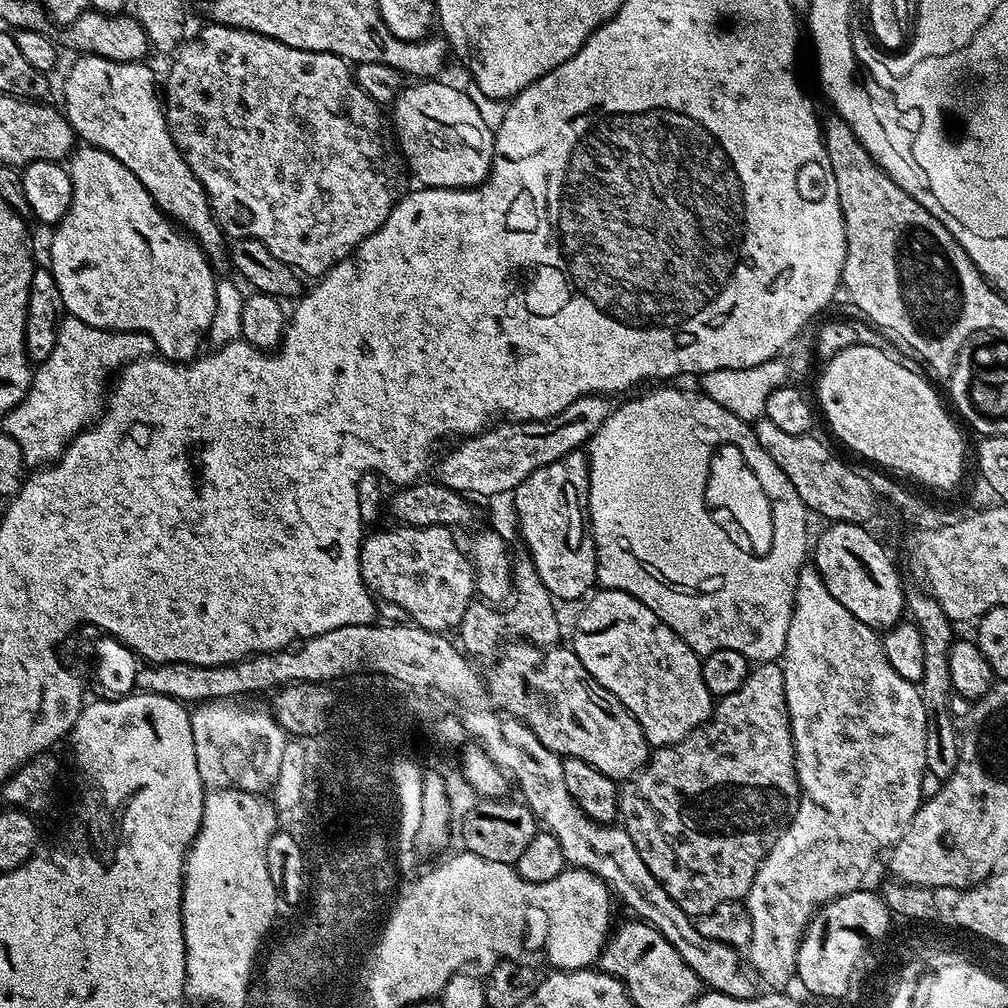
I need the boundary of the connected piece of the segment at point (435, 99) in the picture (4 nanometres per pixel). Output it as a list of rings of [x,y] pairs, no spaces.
[[[436,78],[423,82],[412,82],[401,91],[391,105],[390,120],[394,125],[394,139],[404,157],[407,171],[420,179],[425,188],[475,188],[488,177],[494,154],[496,137],[490,126],[482,122],[478,109],[468,96],[467,91],[455,88],[452,84],[439,84]]]

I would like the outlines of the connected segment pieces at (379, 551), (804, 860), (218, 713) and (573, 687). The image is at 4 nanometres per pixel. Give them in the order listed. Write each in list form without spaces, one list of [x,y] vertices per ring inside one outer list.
[[[392,526],[381,532],[372,532],[363,537],[360,545],[360,573],[364,584],[373,597],[381,596],[392,604],[397,604],[404,612],[409,612],[411,619],[419,628],[428,628],[431,632],[447,633],[448,628],[459,625],[462,614],[468,604],[473,603],[476,592],[476,577],[472,570],[471,559],[456,545],[452,537],[453,529],[448,526],[426,526],[410,528]]]
[[[805,566],[798,574],[798,586],[794,590],[794,606],[790,614],[790,630],[786,630],[786,646],[782,657],[784,681],[786,682],[786,706],[788,707],[788,725],[792,728],[792,741],[796,751],[796,777],[800,783],[801,793],[806,797],[801,799],[792,814],[792,819],[784,827],[779,838],[772,843],[771,850],[762,858],[758,866],[758,874],[754,874],[754,882],[746,897],[746,907],[750,914],[750,942],[746,949],[752,968],[765,980],[768,986],[784,986],[796,975],[796,959],[798,946],[808,929],[812,915],[820,909],[820,905],[829,904],[839,896],[845,896],[857,891],[868,872],[868,867],[876,860],[876,855],[887,853],[892,845],[897,844],[906,834],[914,814],[920,809],[925,799],[922,794],[922,782],[928,771],[926,766],[926,710],[922,707],[922,698],[917,685],[912,684],[902,674],[894,671],[894,666],[886,662],[883,639],[877,629],[866,626],[866,622],[858,622],[830,590],[822,582],[818,570],[814,566]]]
[[[236,698],[206,700],[191,709],[194,758],[198,758],[198,774],[209,789],[237,788],[243,792],[264,794],[278,778],[282,750],[290,737],[267,707],[247,708],[242,703]]]
[[[512,642],[499,656],[496,676],[508,684],[500,696],[499,707],[507,715],[524,721],[542,746],[561,758],[590,762],[594,770],[602,770],[602,774],[617,782],[627,780],[643,768],[650,745],[642,726],[610,690],[588,675],[571,647],[543,648],[539,644]]]

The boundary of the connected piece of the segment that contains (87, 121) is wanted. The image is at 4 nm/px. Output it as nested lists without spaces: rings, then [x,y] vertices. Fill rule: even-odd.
[[[80,54],[75,57],[72,69],[64,80],[64,104],[62,111],[67,116],[72,131],[89,148],[100,148],[110,153],[154,198],[154,202],[164,211],[165,216],[171,218],[183,231],[187,232],[200,249],[209,258],[225,255],[226,237],[212,213],[212,201],[208,198],[208,189],[198,182],[194,170],[186,162],[184,155],[178,150],[174,138],[168,129],[168,118],[162,107],[161,97],[158,95],[158,84],[156,88],[156,76],[148,62],[137,62],[134,60],[111,60],[102,56],[90,56]]]

